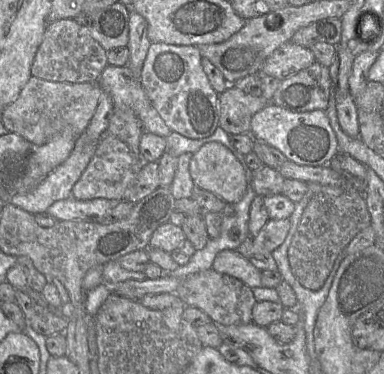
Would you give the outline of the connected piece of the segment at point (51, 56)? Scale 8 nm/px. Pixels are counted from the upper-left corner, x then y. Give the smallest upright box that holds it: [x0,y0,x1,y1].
[31,19,108,82]

